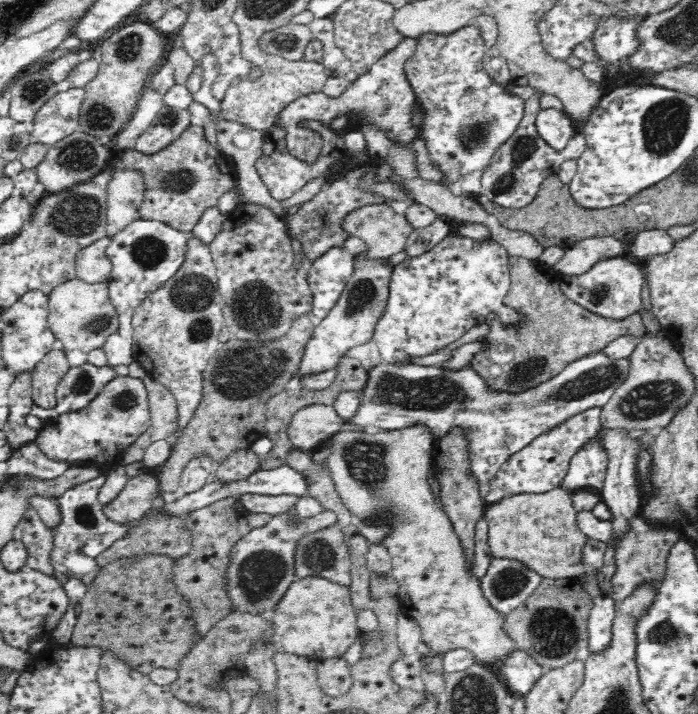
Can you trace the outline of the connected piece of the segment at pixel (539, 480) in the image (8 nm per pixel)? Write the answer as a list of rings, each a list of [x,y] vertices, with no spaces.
[[[601,406],[588,408],[581,413],[570,415],[557,425],[542,431],[528,446],[512,454],[489,481],[489,492],[483,502],[487,506],[497,504],[506,497],[516,494],[540,494],[561,487],[568,472],[570,458],[603,428],[601,425]]]

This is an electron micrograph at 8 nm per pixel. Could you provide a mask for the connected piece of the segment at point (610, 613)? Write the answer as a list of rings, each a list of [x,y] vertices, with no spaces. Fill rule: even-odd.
[[[604,592],[596,595],[592,604],[587,620],[588,651],[599,651],[610,642],[611,624],[617,604],[614,598]]]

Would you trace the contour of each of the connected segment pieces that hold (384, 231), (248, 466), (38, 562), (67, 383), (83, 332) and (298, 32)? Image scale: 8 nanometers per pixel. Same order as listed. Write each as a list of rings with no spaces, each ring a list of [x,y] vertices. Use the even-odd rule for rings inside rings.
[[[368,204],[352,214],[346,216],[344,229],[350,232],[350,236],[362,238],[366,243],[365,258],[388,259],[397,252],[402,252],[406,247],[409,234],[414,230],[406,222],[402,213],[396,213],[392,207],[384,204]]]
[[[246,447],[227,455],[227,460],[214,472],[214,478],[223,482],[244,480],[258,471],[260,466],[261,458],[250,447]]]
[[[29,508],[24,519],[15,526],[13,535],[16,541],[23,542],[27,548],[27,568],[58,580],[51,565],[51,553],[54,548],[53,529],[45,526],[34,508]]]
[[[86,361],[81,366],[70,367],[57,386],[58,404],[52,409],[34,403],[29,414],[44,420],[56,418],[64,411],[85,407],[105,386],[118,377],[113,366],[96,366]]]
[[[72,279],[58,285],[49,294],[47,321],[54,336],[63,344],[65,352],[75,349],[88,352],[102,347],[106,337],[114,334],[119,320],[114,305],[109,299],[109,283],[87,283]]]
[[[286,23],[264,32],[257,40],[258,47],[270,54],[282,55],[286,59],[306,58],[304,54],[312,42],[309,25],[302,23]]]

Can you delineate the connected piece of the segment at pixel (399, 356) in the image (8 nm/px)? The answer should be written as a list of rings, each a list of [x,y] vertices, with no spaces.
[[[450,234],[428,252],[394,264],[385,309],[371,338],[378,345],[383,360],[410,363],[412,358],[442,350],[473,326],[484,323],[487,315],[495,313],[503,305],[503,298],[510,290],[509,257],[507,250],[496,240],[475,241],[470,237]]]

